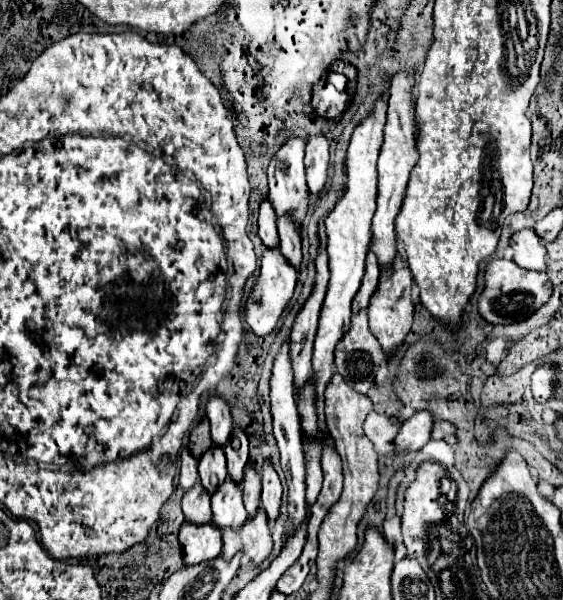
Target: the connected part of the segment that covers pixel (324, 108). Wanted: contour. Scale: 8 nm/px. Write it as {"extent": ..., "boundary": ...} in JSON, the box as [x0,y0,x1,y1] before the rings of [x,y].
{"extent":[313,79,351,119],"boundary":[[[319,79],[313,85],[313,107],[321,117],[339,119],[341,113],[347,109],[351,95],[347,91],[337,91],[329,81]]]}

